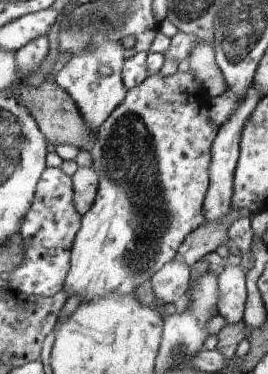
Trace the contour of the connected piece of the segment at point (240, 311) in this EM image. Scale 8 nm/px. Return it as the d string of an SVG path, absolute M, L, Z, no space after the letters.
M241 264L225 266L220 274L220 302L218 313L228 323L239 323L244 318L244 308L248 300L246 290L246 270Z

